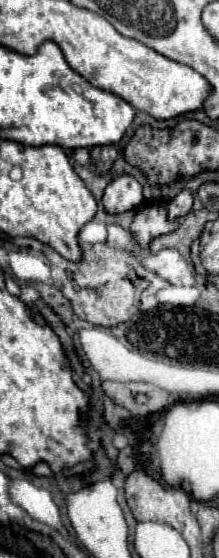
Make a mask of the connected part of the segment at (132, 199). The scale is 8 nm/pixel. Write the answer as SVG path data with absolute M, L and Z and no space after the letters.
M116 176L104 190L102 204L108 214L122 214L142 206L142 186L132 176Z

